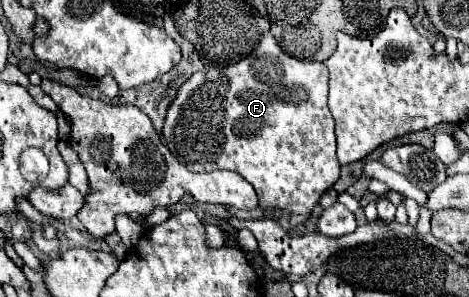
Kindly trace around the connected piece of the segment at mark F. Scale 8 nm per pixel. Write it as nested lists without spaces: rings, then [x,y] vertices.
[[[267,31],[251,55],[227,67],[207,67],[193,73],[169,105],[163,139],[173,157],[191,171],[227,169],[239,173],[253,185],[261,209],[285,209],[309,215],[319,197],[339,179],[335,155],[335,123],[327,107],[327,67],[325,63],[301,61],[287,55]]]

